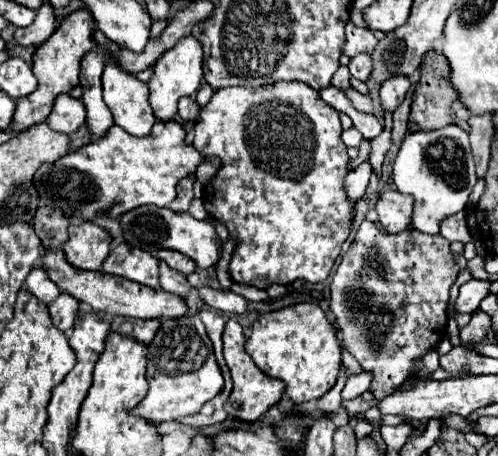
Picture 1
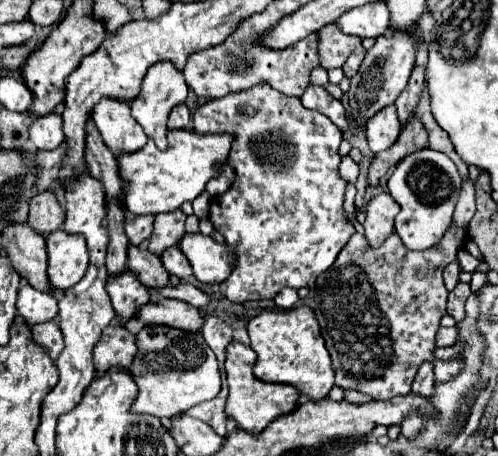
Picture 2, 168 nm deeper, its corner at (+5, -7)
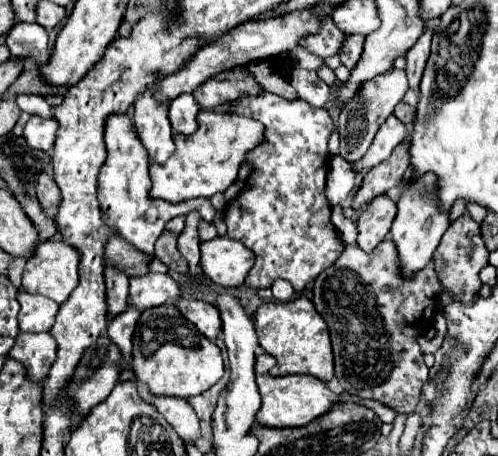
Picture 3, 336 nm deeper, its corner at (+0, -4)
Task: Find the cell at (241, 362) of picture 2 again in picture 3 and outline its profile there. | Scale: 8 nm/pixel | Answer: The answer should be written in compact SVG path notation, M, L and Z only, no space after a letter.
M262 353L256 355L256 383L262 395L262 407L256 413L256 423L264 427L302 427L308 425L312 419L326 413L338 397L326 387L324 381L318 381L310 375L286 375L286 377L272 377L268 369L272 367L272 355Z

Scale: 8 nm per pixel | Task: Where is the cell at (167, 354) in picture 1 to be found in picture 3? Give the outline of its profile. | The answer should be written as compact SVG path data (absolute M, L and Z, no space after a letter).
M174 303L146 309L138 319L132 343L132 369L136 379L146 383L148 391L156 397L194 397L208 391L224 375L220 347L186 321Z

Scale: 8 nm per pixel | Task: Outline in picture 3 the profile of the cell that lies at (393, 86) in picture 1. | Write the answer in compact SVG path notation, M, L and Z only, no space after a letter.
M390 115L384 121L384 125L378 129L368 153L360 161L354 162L354 169L362 171L362 169L370 169L370 167L382 163L394 151L394 147L406 139L406 135L408 133L406 133L404 123L398 117Z

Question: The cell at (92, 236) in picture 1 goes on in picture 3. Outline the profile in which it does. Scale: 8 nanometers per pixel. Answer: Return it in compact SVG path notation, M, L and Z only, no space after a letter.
M62 239L42 241L26 263L22 285L26 287L28 293L40 293L52 297L56 303L64 303L72 293L72 289L78 285L78 277L80 277L78 267L80 267L80 253L76 253L76 249L72 249L66 241Z

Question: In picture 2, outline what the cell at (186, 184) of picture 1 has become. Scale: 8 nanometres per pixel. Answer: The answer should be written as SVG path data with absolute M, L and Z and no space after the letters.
M181 210L167 212L163 216L155 216L155 230L149 240L149 250L155 256L161 256L167 248L179 244L185 234L185 214Z

